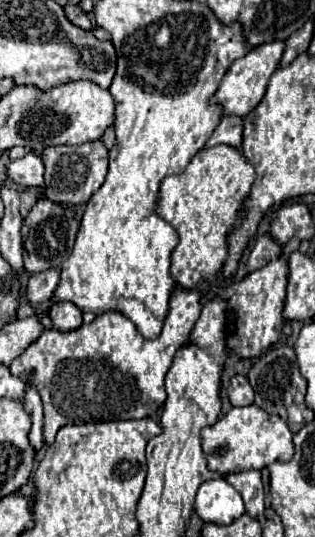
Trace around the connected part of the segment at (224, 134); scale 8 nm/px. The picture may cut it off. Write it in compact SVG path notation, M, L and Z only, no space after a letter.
M224 115L220 125L216 127L216 131L212 133L212 137L208 139L206 147L212 147L212 145L232 145L236 149L242 147L242 117L236 117L236 115Z

